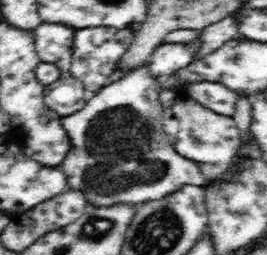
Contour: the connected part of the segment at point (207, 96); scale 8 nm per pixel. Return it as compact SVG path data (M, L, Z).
M205 81L204 83L188 83L183 85L183 93L198 101L206 108L224 116L234 114L236 102L240 94L220 83Z

